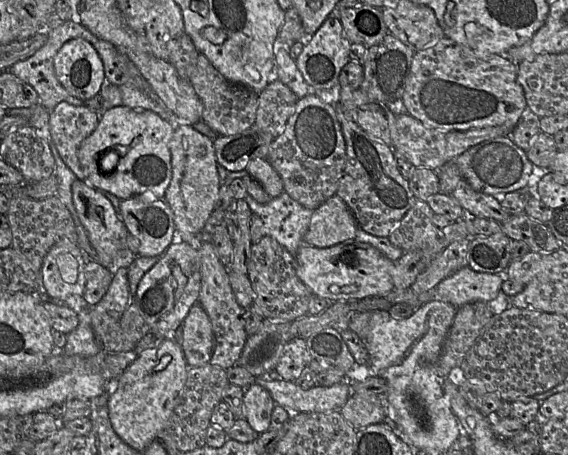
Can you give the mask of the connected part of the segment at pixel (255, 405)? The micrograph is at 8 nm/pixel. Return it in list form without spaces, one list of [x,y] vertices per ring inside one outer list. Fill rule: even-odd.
[[[254,382],[244,390],[244,419],[258,434],[270,429],[271,415],[275,402],[270,393],[259,383]]]

